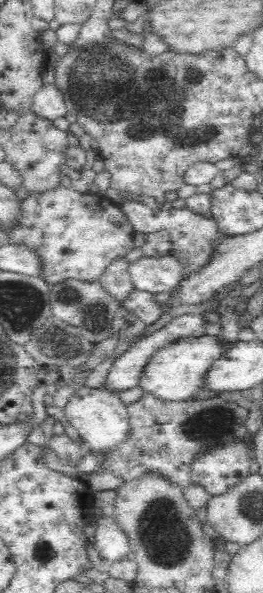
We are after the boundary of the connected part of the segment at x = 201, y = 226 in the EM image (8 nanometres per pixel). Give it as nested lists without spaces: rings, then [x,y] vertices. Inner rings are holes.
[[[127,201],[122,204],[122,209],[132,222],[135,233],[147,235],[162,233],[168,237],[166,241],[170,241],[171,255],[180,265],[181,282],[188,280],[190,276],[200,274],[199,270],[211,261],[215,250],[228,237],[228,234],[220,231],[220,225],[213,217],[192,211],[188,207],[172,208],[169,206],[160,210],[152,210],[141,202]]]

